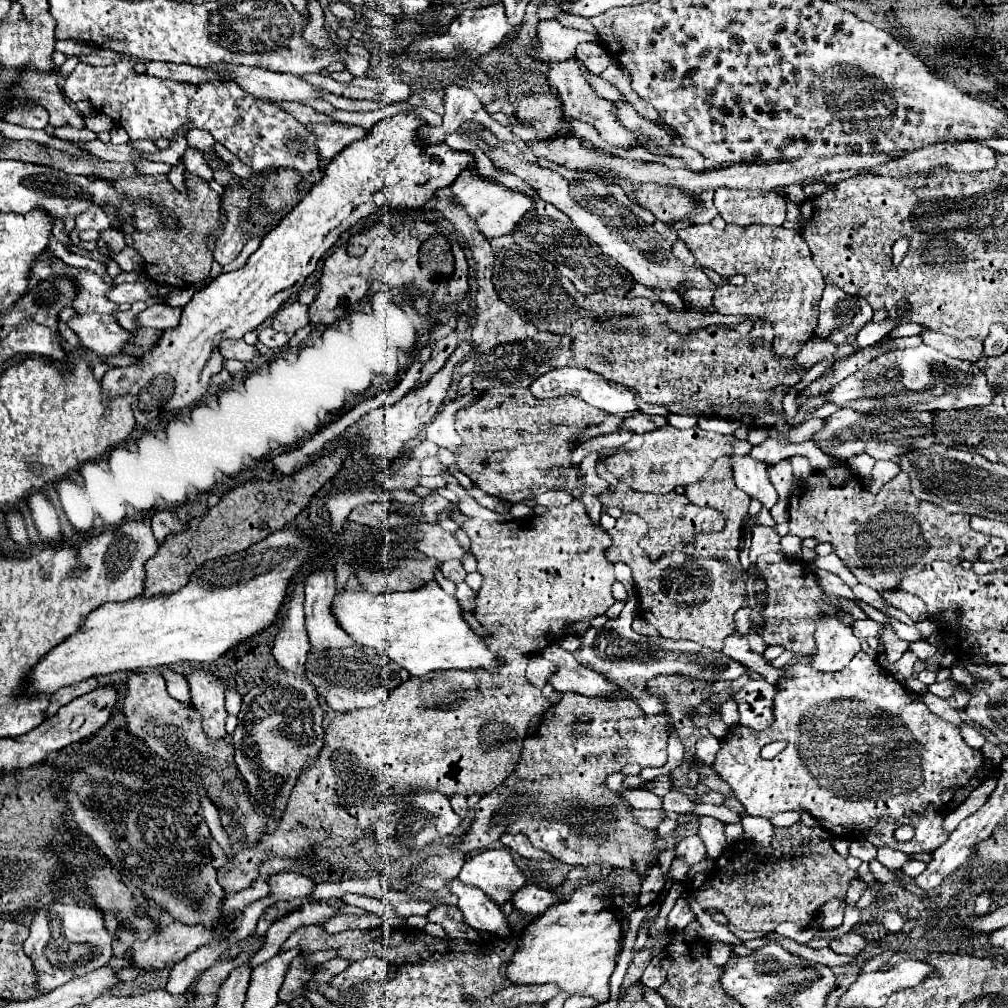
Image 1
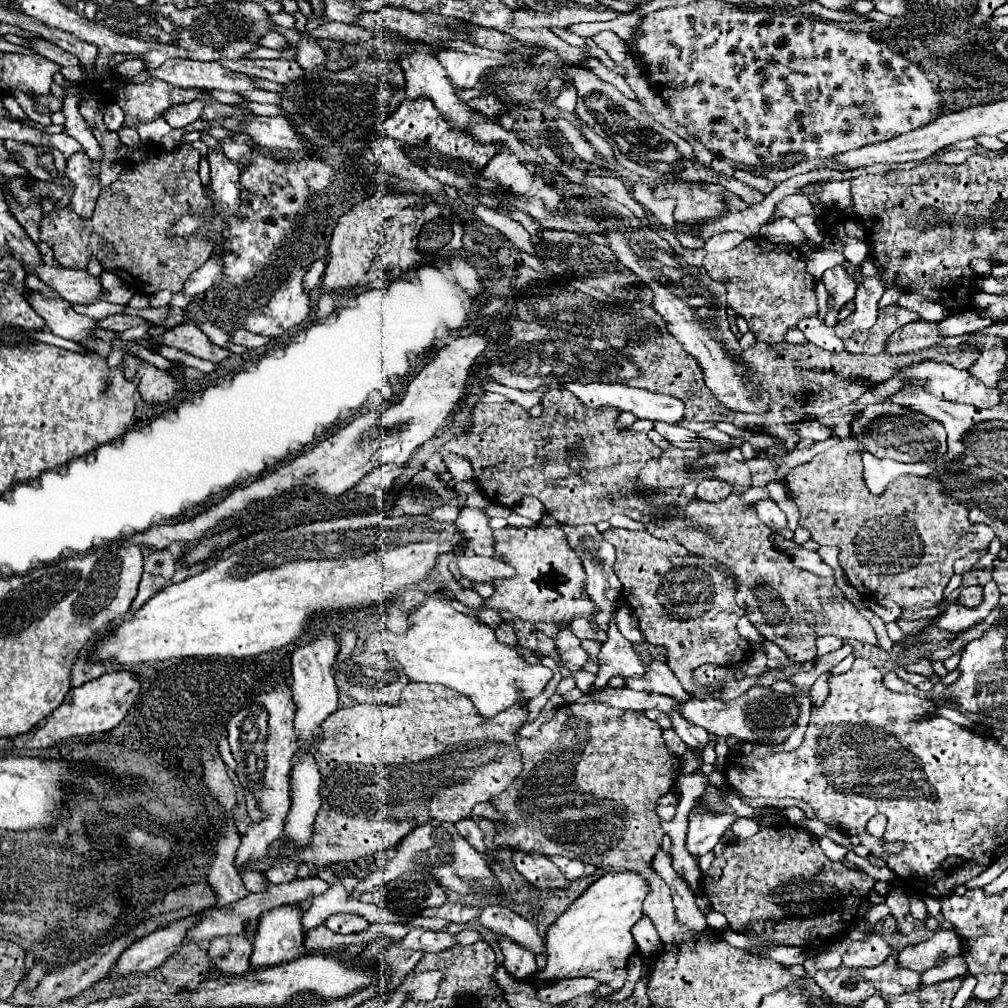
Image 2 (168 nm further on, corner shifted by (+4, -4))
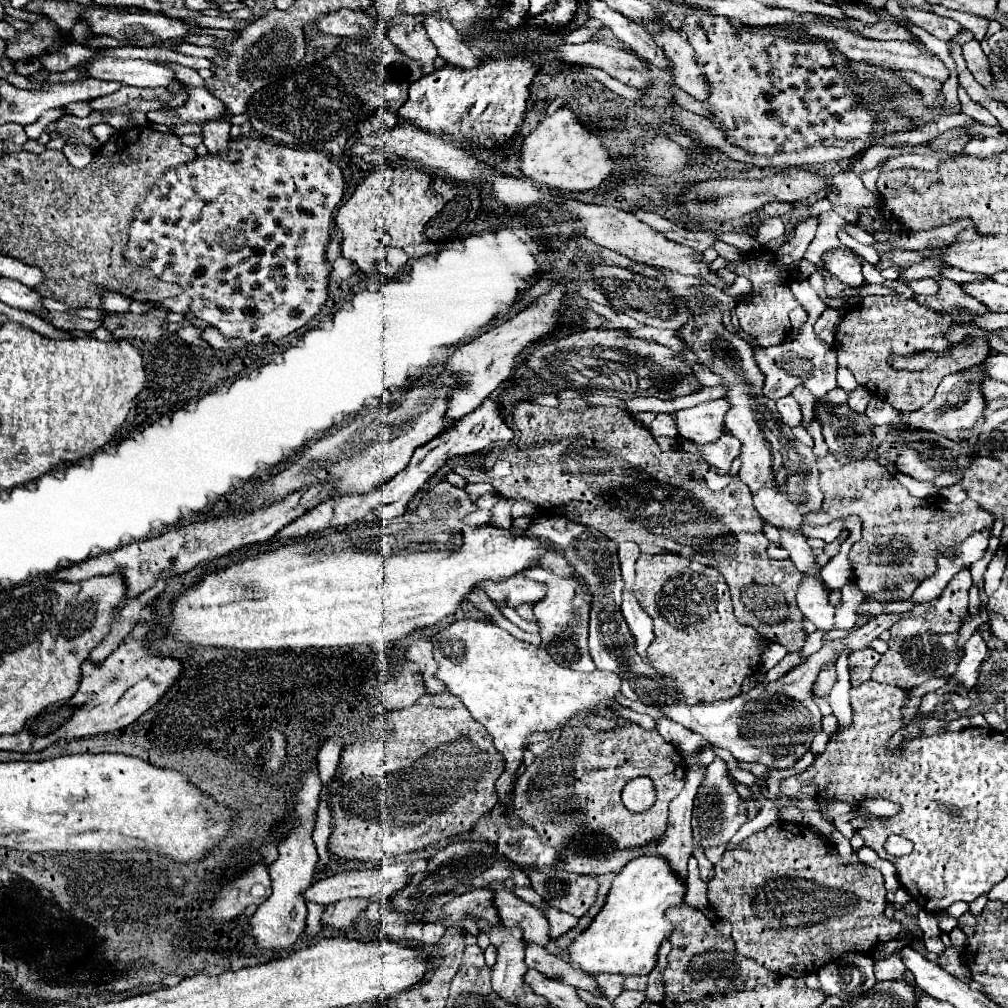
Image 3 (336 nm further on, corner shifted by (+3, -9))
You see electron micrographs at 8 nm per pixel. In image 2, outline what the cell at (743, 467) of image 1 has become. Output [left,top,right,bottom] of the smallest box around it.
[753,498,785,530]

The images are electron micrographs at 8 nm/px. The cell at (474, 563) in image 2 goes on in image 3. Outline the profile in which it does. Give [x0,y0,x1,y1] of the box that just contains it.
[482,575,546,609]

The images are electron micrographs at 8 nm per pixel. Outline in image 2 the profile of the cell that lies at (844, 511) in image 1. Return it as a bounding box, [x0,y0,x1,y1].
[787,446,995,612]

